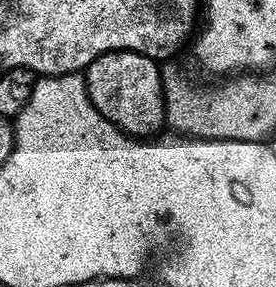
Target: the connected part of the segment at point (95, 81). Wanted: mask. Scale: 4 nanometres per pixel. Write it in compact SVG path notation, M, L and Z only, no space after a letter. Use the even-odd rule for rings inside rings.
M108 51L91 61L91 65L83 72L83 78L91 97L91 105L95 105L95 109L99 109L99 113L107 117L107 121L111 121L128 135L153 137L166 126L161 72L158 60L143 53Z

